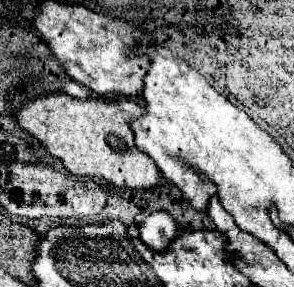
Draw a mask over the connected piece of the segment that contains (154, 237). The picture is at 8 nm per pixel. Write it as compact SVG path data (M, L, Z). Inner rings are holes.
M152 212L140 224L140 238L146 246L152 246L154 252L166 250L174 234L176 234L176 222L166 212Z

